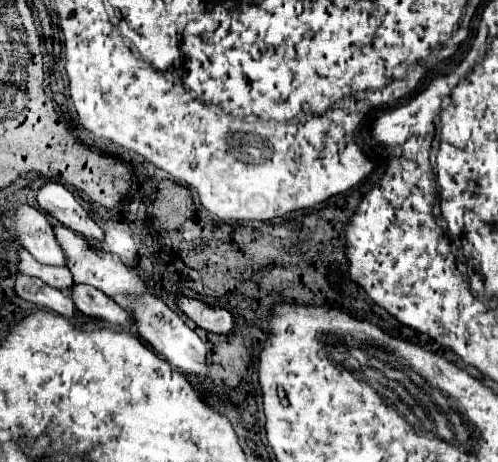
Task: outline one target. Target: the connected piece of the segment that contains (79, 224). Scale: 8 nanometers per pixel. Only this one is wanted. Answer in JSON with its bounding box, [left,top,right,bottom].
[37,183,103,239]

